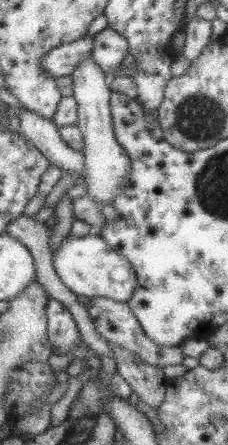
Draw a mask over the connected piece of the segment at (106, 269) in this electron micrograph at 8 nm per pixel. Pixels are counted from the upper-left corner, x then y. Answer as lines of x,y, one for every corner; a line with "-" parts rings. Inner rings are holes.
94,232
83,237
67,233
52,250
51,262
60,281
76,296
103,296
118,303
125,303
132,296
135,273
131,265

